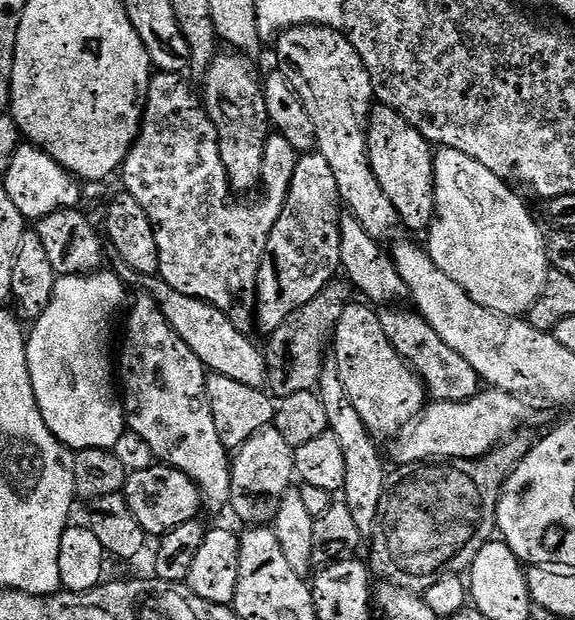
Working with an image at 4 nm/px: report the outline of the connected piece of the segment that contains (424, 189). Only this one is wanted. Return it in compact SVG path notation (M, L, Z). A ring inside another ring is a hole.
M375 106L370 112L368 157L384 197L392 201L399 224L410 231L429 232L434 222L434 157L435 148L400 113L391 107Z

